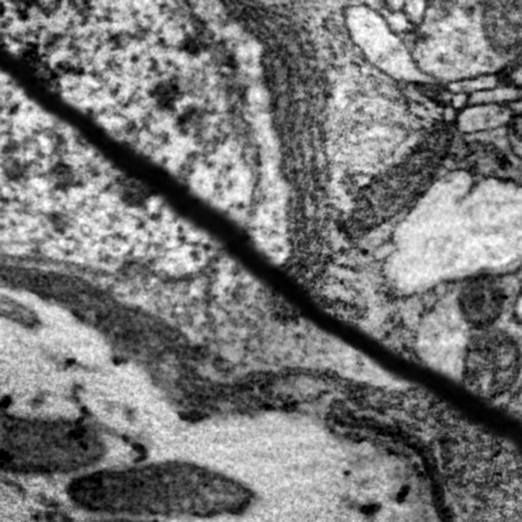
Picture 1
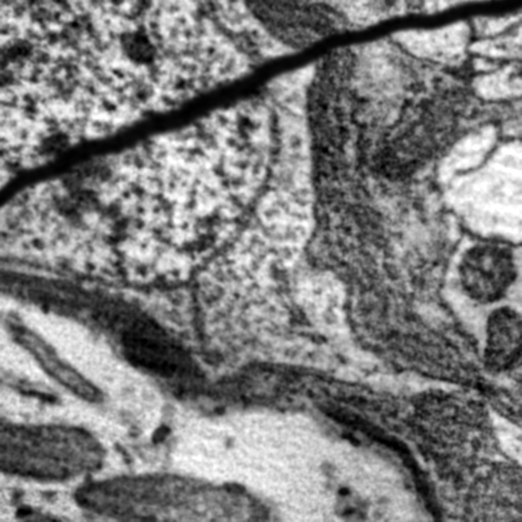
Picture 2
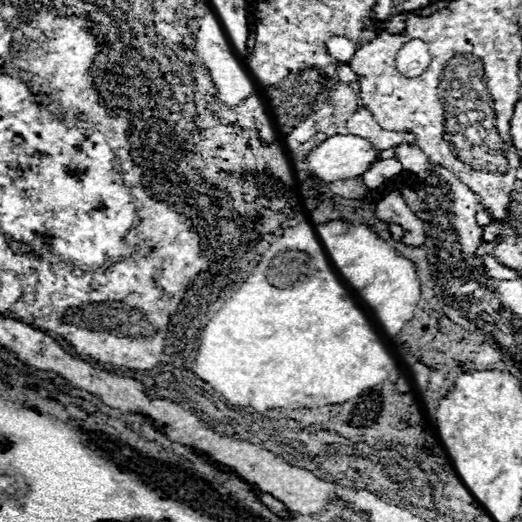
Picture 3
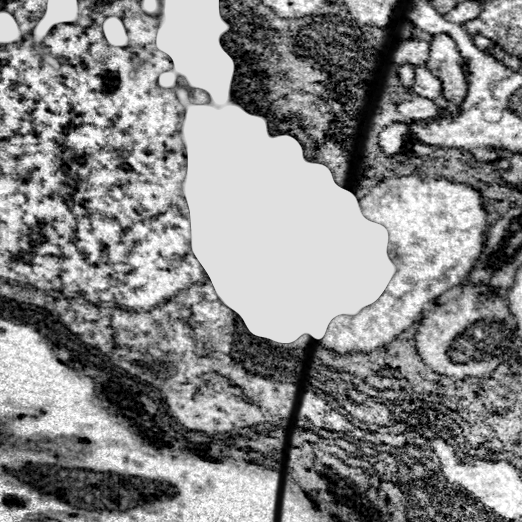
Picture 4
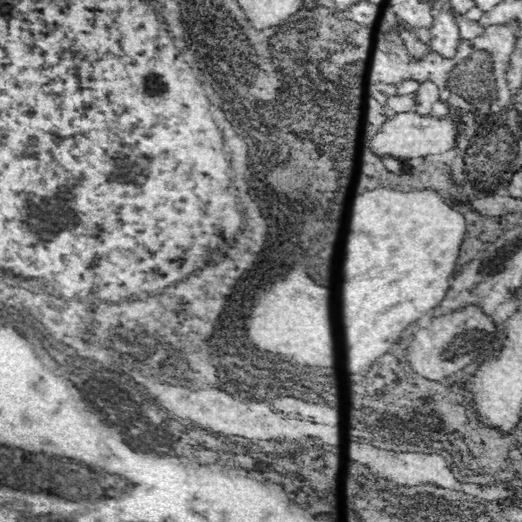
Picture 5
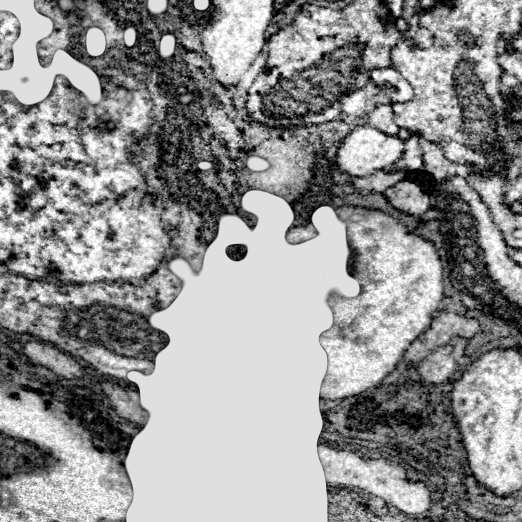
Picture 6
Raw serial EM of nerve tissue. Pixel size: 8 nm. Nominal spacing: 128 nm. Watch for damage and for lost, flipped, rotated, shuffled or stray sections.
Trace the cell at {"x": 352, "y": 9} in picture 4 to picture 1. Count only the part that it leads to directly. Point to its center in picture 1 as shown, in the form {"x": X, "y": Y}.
{"x": 368, "y": 29}

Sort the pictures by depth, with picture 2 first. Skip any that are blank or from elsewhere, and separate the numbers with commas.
2, 1, 4, 5, 6, 3

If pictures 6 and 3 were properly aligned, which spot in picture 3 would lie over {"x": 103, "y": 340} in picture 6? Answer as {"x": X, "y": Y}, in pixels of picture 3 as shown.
{"x": 111, "y": 336}

